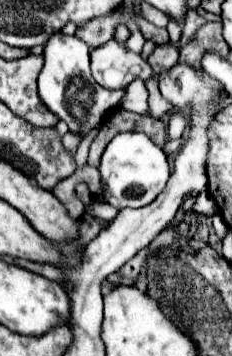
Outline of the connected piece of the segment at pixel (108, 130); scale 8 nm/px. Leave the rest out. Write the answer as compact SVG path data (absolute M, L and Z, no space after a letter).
M119 109L113 111L89 147L89 163L93 167L99 165L103 147L121 131L147 131L147 135L151 137L151 129L149 127L145 129L145 115L135 115L131 111L119 111Z

